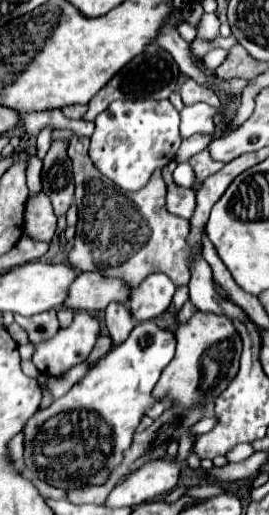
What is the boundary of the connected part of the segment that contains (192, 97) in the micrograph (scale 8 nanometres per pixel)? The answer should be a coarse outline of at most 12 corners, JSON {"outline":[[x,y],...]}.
{"outline":[[191,78],[181,84],[185,106],[205,102],[219,106],[213,90],[201,88]]}

